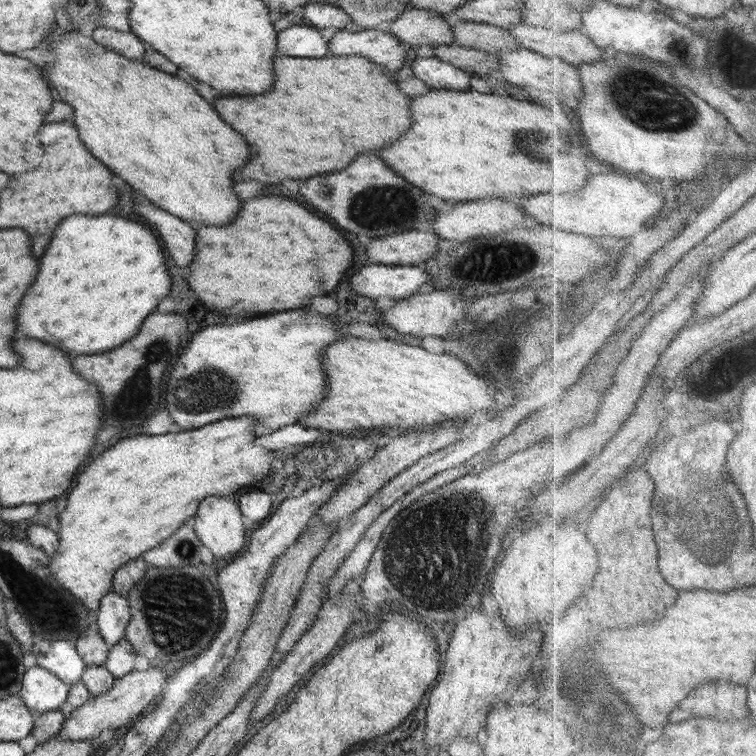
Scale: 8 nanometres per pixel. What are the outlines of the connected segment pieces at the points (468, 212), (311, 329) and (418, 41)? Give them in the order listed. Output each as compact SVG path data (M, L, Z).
M500 198L492 200L480 200L480 202L458 202L450 212L436 212L432 220L432 232L444 240L466 240L474 236L488 236L494 233L512 230L512 228L524 228L526 226L526 214L522 209L514 208L512 202L504 202Z
M304 310L278 312L232 326L212 324L204 328L200 334L192 336L190 344L184 348L176 365L170 370L168 412L172 420L178 424L178 428L192 430L224 419L251 417L255 421L254 434L258 436L273 433L282 426L298 422L302 415L316 410L316 402L320 402L324 396L326 372L322 370L320 352L322 348L336 341L336 338L340 338L340 334L336 334L334 330L338 330L338 326L332 318L314 316Z
M408 7L390 23L388 30L400 42L416 46L452 45L452 19L426 9Z

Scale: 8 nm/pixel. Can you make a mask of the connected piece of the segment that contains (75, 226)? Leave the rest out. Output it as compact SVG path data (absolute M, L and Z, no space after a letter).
M110 214L94 218L70 216L58 224L46 254L40 258L36 280L18 306L16 326L28 338L64 348L70 354L100 354L129 341L168 290L170 276L164 266L164 254L148 228Z

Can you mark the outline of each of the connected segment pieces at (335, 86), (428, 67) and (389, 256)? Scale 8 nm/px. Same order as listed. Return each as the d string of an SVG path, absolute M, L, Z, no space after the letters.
M334 56L334 58L276 58L272 62L274 66L274 86L270 92L260 94L260 96L234 96L234 98L218 98L214 100L214 108L218 110L218 114L222 116L224 122L228 122L234 130L238 130L248 146L250 146L250 158L244 164L244 168L240 168L238 172L234 172L234 180L258 180L258 182L266 182L266 184L278 184L284 178L310 178L316 174L326 174L326 172L338 172L344 170L350 160L354 160L356 154L368 152L368 150L382 150L384 146L392 144L394 140L398 140L410 126L410 112L408 112L408 96L402 94L396 84L388 78L388 74L384 70L378 70L378 66L374 66L368 58L360 58L360 56Z
M416 57L413 73L422 79L431 89L452 89L468 91L471 89L469 72L460 70L436 57Z
M398 232L382 238L372 238L366 244L368 258L376 260L378 264L388 266L408 266L426 262L434 252L438 238L432 232Z

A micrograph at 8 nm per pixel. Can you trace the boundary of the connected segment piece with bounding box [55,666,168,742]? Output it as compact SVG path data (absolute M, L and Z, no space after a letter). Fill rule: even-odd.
M150 666L145 671L132 670L128 674L116 677L113 688L105 694L93 697L82 706L74 709L62 725L57 738L60 740L86 740L96 742L102 730L115 730L120 726L129 724L132 718L140 718L142 711L150 702L161 697L167 684L165 672L156 670L155 666Z

